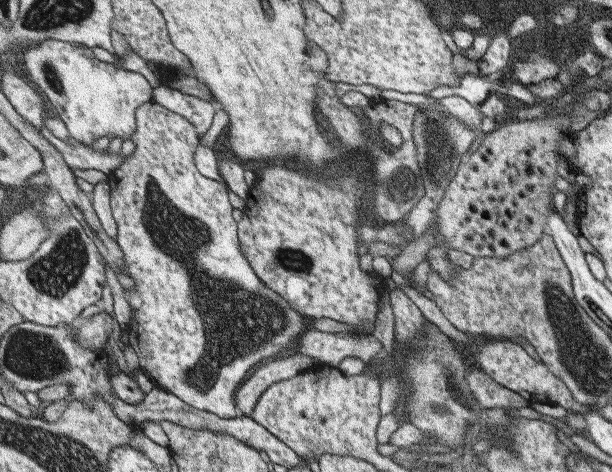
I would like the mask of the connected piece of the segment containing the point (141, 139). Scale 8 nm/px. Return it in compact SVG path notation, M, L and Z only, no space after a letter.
M155 101L143 104L137 110L137 132L130 138L136 145L134 152L125 158L125 162L109 176L111 182L111 190L113 190L113 208L115 218L120 224L120 235L118 241L124 248L129 276L135 280L137 286L132 291L125 291L125 298L131 306L133 316L129 336L131 336L131 346L135 348L140 358L140 366L144 373L153 380L155 386L167 390L180 396L185 402L207 412L211 412L224 419L241 417L242 412L237 412L235 406L236 394L235 390L239 388L239 384L243 382L243 378L247 376L247 372L251 370L251 366L259 364L263 358L275 356L279 352L283 352L283 344L285 348L289 348L293 342L299 342L299 336L303 333L303 316L297 314L295 310L289 308L286 300L281 298L279 294L267 288L254 270L249 266L245 252L241 247L239 222L233 219L233 206L231 206L230 198L227 198L227 188L225 184L219 184L216 180L211 180L200 171L196 161L197 149L201 146L200 132L197 126L191 122L186 116L177 114L165 108L163 104Z

